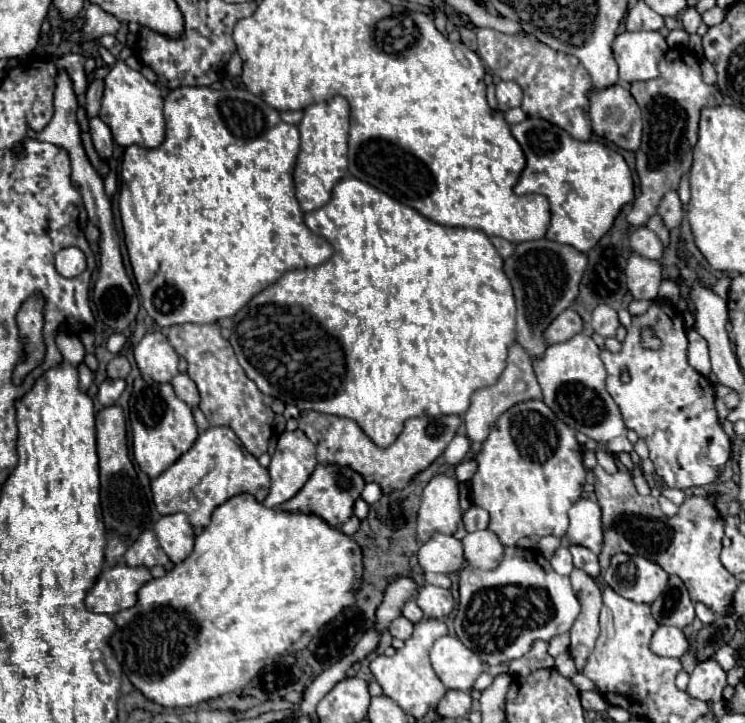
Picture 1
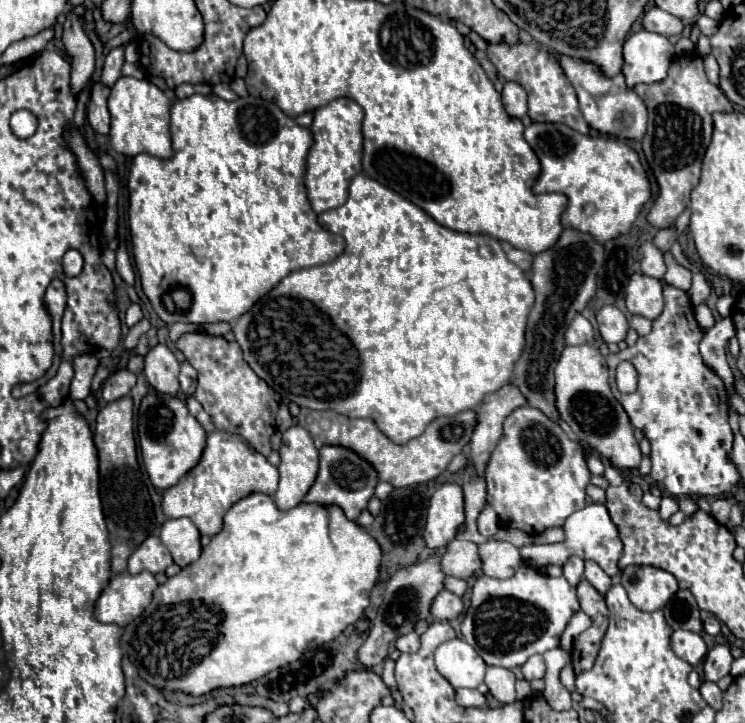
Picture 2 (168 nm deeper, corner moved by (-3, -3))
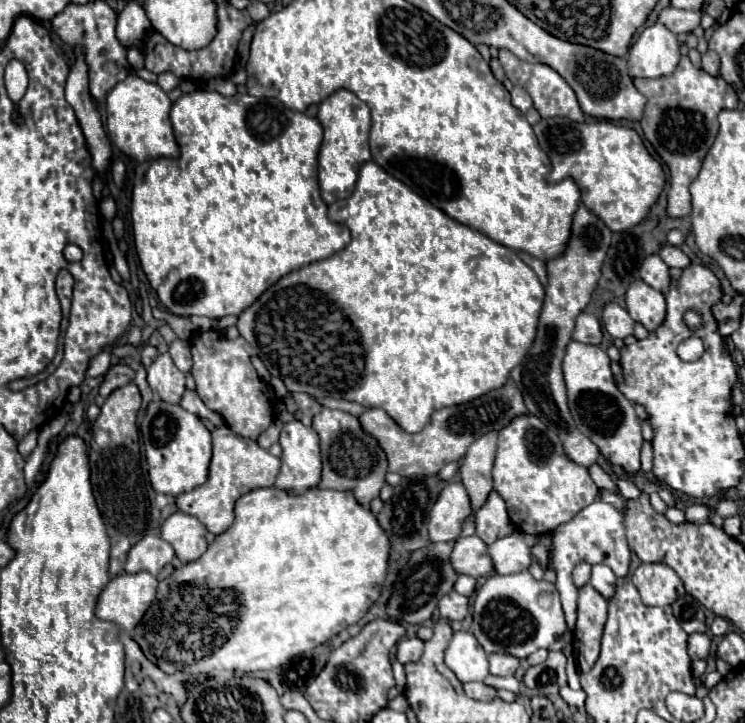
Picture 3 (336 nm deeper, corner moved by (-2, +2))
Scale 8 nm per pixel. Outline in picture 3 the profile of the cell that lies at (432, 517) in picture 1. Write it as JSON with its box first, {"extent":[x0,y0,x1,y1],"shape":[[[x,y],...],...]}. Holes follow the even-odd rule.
{"extent":[428,483,470,541],"shape":[[[450,483],[430,509],[428,533],[432,541],[456,541],[462,533],[466,517],[470,517],[470,497],[462,483]]]}

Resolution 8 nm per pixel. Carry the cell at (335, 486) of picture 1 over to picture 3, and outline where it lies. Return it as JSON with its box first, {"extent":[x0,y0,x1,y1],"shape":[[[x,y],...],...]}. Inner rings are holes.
{"extent":[312,407,388,507],"shape":[[[326,407],[314,415],[312,427],[320,435],[320,449],[324,463],[322,481],[318,487],[354,491],[358,503],[368,507],[370,501],[380,495],[380,489],[386,483],[384,477],[388,473],[388,459],[378,441],[362,429],[358,417]]]}

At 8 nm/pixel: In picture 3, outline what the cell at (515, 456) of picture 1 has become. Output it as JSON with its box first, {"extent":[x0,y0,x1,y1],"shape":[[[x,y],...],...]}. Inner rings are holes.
{"extent":[492,415,598,535],"shape":[[[522,415],[522,419],[514,419],[514,423],[510,423],[506,429],[498,433],[498,451],[496,451],[492,477],[494,477],[494,489],[506,501],[514,527],[522,533],[532,533],[532,535],[552,533],[558,525],[568,523],[582,507],[590,505],[598,497],[598,487],[590,479],[588,469],[570,463],[570,459],[566,459],[566,453],[562,451],[562,443],[558,443],[558,435],[554,435],[534,415]]]}

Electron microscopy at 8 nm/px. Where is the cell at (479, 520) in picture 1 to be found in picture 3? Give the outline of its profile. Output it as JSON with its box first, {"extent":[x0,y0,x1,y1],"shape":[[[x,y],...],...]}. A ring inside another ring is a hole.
{"extent":[474,491,514,545],"shape":[[[492,491],[488,495],[488,501],[484,503],[484,507],[480,507],[474,513],[474,521],[476,521],[476,535],[488,545],[494,543],[496,539],[502,539],[514,533],[514,525],[508,517],[506,503],[498,495],[498,491]]]}

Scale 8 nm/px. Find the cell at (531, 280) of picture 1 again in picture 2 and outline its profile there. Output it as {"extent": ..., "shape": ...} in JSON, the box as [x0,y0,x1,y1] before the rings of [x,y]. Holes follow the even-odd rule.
{"extent":[513,228,603,420],"shape":[[[565,228],[557,244],[541,254],[535,254],[531,264],[529,280],[535,290],[535,304],[527,318],[525,348],[519,362],[515,364],[517,368],[513,374],[513,382],[529,400],[529,406],[539,408],[541,412],[551,416],[551,420],[559,420],[553,394],[553,368],[565,348],[563,332],[567,330],[567,324],[571,324],[575,314],[579,314],[595,296],[595,278],[599,268],[603,266],[603,256],[603,246],[591,240],[591,236]]]}

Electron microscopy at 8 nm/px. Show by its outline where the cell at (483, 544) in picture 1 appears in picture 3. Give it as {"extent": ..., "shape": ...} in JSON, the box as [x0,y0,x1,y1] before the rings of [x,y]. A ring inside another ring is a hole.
{"extent":[488,533,532,575],"shape":[[[512,533],[508,537],[502,537],[488,545],[490,557],[494,561],[494,569],[500,575],[512,575],[520,573],[530,567],[532,553],[530,547],[524,541],[522,533]]]}

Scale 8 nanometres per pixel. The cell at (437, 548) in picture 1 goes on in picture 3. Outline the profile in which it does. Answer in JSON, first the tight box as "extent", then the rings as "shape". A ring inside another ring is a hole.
{"extent":[450,535,494,579],"shape":[[[478,535],[460,537],[454,543],[450,561],[458,573],[470,575],[474,579],[486,577],[490,571],[494,571],[494,563],[488,555],[488,545]]]}

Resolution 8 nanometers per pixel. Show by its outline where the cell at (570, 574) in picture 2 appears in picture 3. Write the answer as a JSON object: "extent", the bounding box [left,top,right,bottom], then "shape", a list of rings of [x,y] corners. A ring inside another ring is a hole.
{"extent":[574,563,592,587],"shape":[[[578,563],[578,567],[574,569],[574,585],[576,587],[582,587],[590,581],[590,571],[592,571],[592,565],[590,563]]]}

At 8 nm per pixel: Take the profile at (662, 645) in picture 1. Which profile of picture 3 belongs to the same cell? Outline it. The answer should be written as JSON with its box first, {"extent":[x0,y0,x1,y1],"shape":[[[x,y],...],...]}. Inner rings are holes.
{"extent":[688,633,710,661],"shape":[[[694,633],[688,637],[688,655],[692,661],[698,661],[698,659],[706,659],[710,655],[710,637],[708,635],[702,635],[702,633]]]}

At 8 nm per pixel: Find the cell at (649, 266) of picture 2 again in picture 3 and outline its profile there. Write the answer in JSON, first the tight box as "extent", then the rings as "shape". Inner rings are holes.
{"extent":[640,255,670,293],"shape":[[[650,255],[650,259],[646,259],[646,263],[642,263],[640,277],[644,283],[648,283],[650,287],[654,287],[660,293],[666,293],[670,289],[668,265],[658,255]]]}

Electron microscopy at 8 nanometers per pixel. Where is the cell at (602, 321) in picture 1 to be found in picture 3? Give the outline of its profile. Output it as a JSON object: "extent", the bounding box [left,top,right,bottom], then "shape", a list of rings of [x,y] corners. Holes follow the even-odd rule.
{"extent":[602,303,634,339],"shape":[[[608,303],[608,305],[604,307],[602,319],[604,319],[604,327],[608,329],[608,333],[610,333],[614,339],[624,339],[624,337],[632,335],[632,331],[634,331],[634,321],[632,321],[632,317],[630,317],[628,311],[626,311],[624,307],[620,307],[618,303]]]}

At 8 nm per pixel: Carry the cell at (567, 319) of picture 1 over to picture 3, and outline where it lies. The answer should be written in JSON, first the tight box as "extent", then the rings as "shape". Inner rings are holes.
{"extent":[572,313,602,345],"shape":[[[580,313],[576,317],[576,327],[574,327],[574,335],[572,335],[576,341],[580,343],[590,343],[590,345],[600,345],[602,341],[602,327],[600,327],[600,321],[590,315],[590,313]]]}

